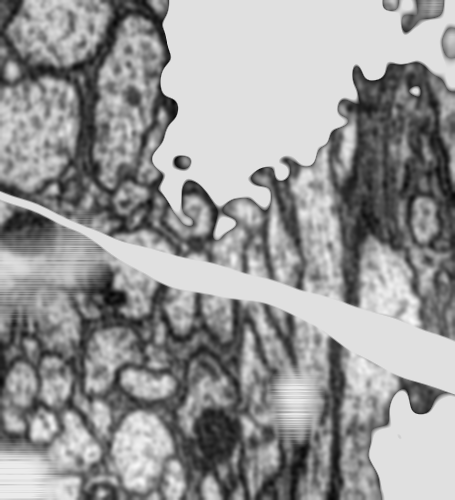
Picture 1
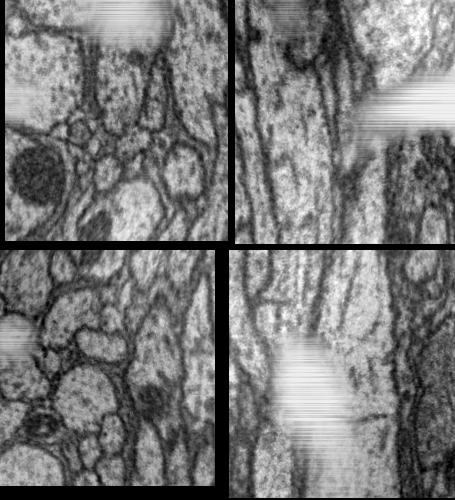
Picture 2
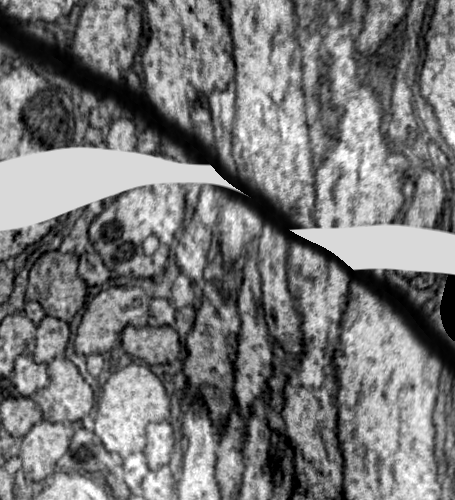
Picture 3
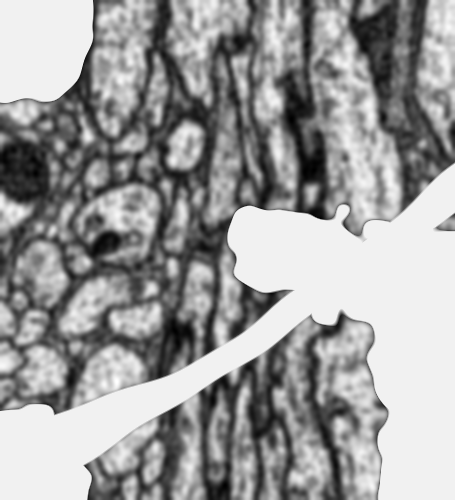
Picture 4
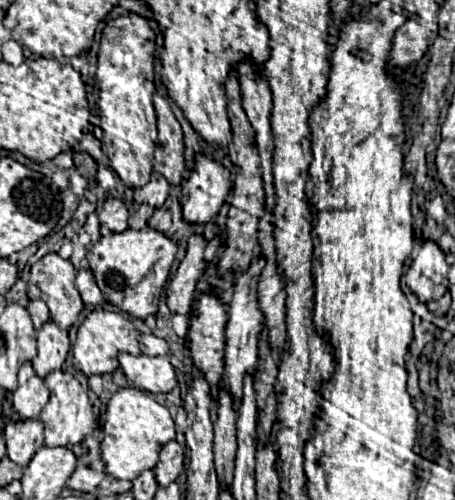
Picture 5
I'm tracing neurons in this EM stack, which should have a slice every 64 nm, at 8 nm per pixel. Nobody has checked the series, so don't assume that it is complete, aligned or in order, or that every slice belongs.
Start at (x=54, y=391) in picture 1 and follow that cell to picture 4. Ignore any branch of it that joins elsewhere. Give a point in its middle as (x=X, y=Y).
(x=34, y=322)

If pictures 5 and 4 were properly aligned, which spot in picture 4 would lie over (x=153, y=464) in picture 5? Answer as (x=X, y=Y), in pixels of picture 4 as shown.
(x=138, y=465)

